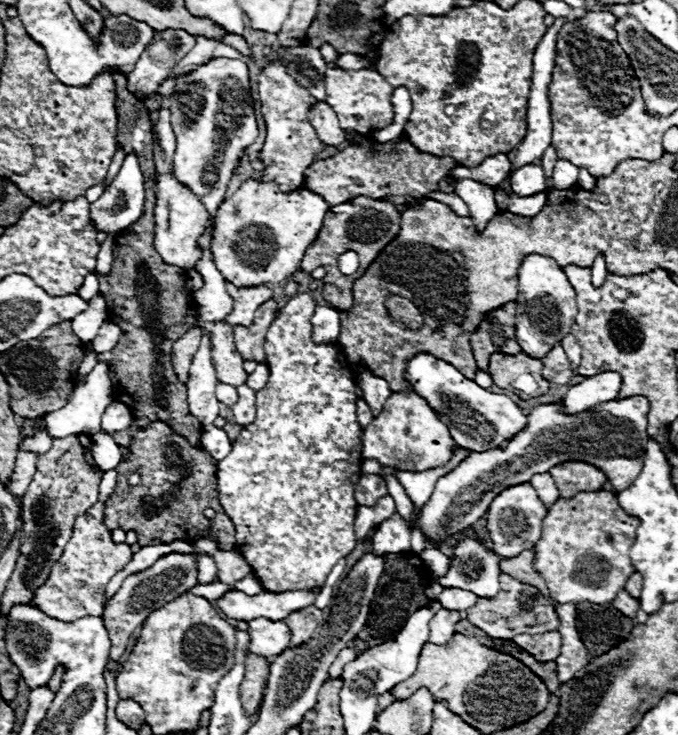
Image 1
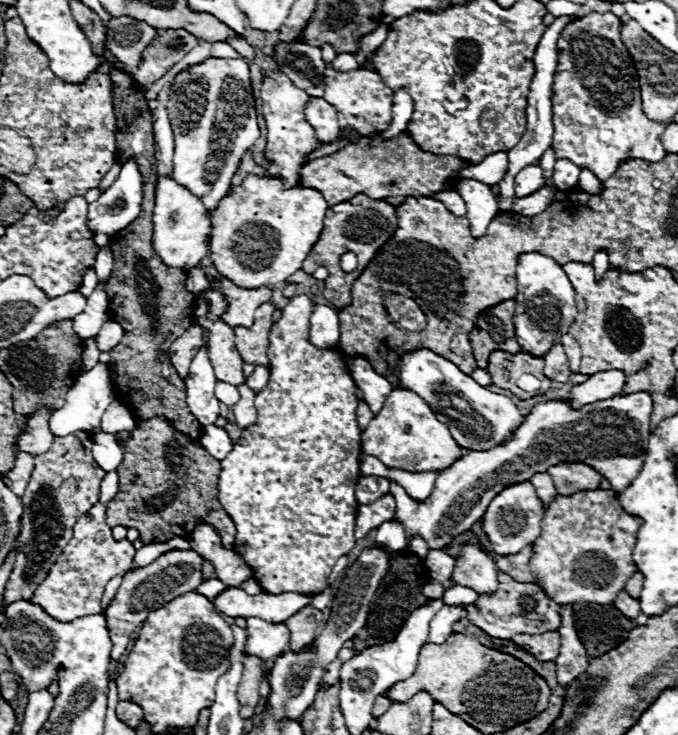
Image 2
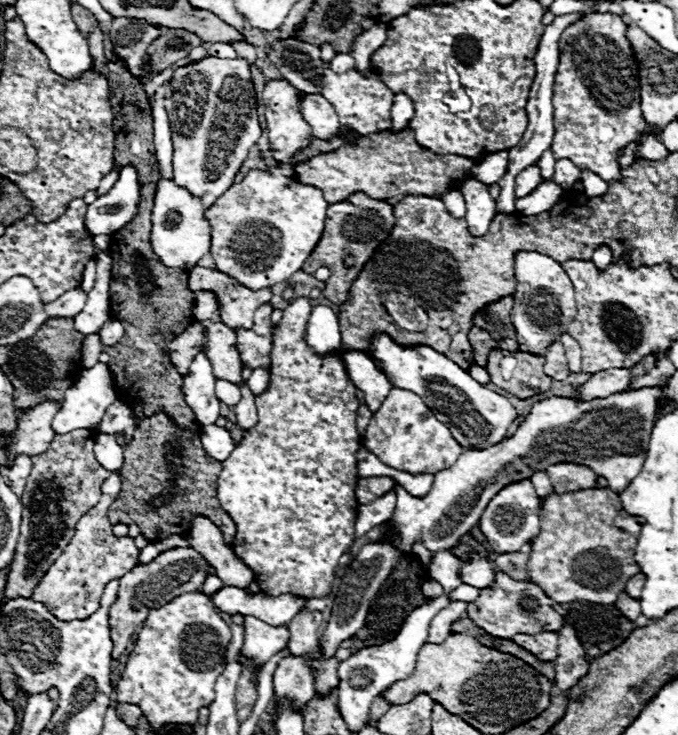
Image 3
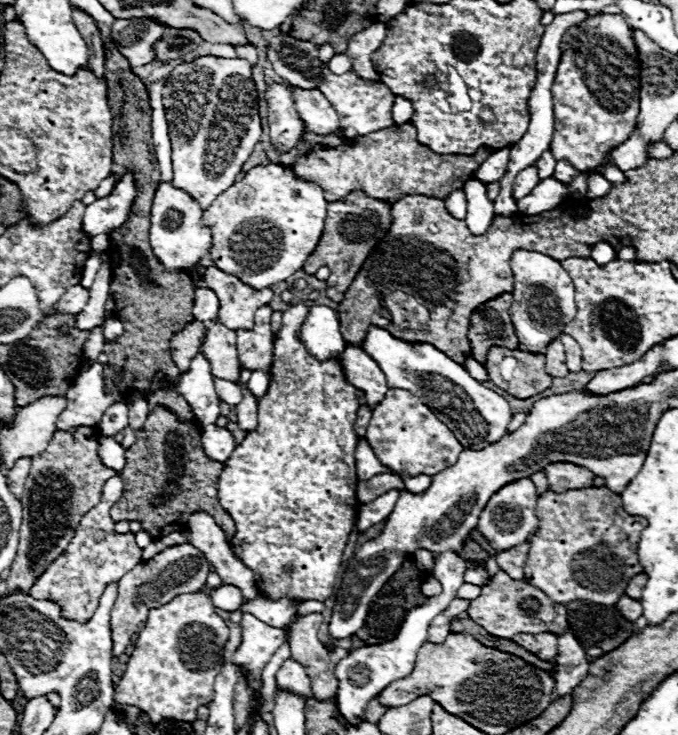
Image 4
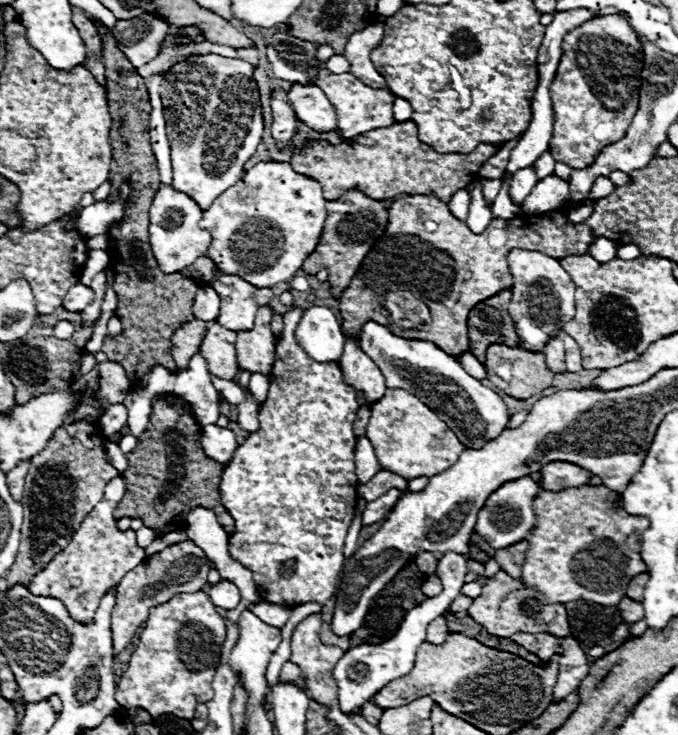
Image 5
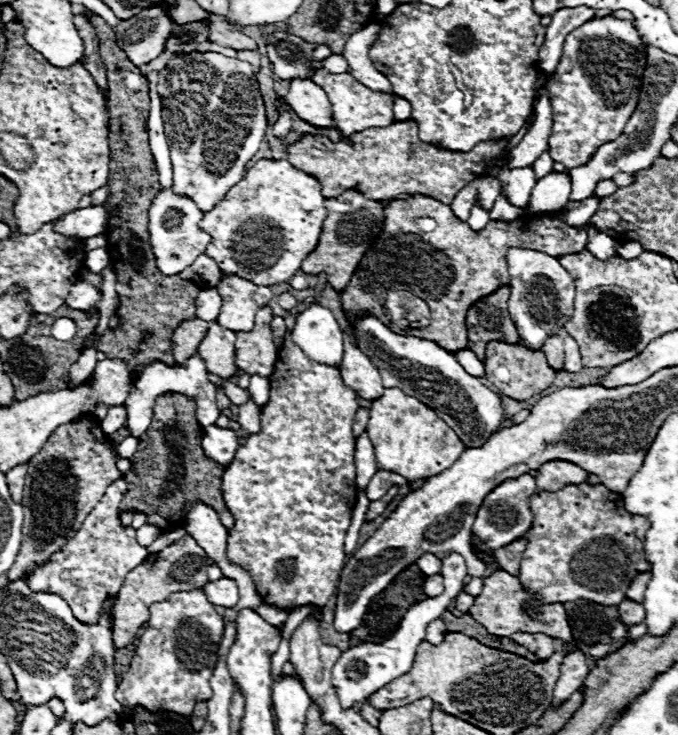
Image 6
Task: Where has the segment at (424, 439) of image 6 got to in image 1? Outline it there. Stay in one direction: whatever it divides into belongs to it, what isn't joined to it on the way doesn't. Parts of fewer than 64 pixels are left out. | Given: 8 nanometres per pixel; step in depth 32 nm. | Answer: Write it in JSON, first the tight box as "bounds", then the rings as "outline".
{"bounds":[362,392,458,472],"outline":[[[392,392],[382,412],[372,420],[362,434],[362,456],[374,458],[384,466],[398,470],[424,472],[450,462],[458,450],[446,424],[442,424],[436,412],[414,392]]]}

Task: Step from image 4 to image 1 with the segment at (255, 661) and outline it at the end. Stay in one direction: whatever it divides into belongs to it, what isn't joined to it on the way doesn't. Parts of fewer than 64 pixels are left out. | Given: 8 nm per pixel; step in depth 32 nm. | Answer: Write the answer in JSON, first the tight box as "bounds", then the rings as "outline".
{"bounds":[248,620,290,656],"outline":[[[250,620],[248,622],[250,644],[248,652],[256,656],[278,656],[282,650],[290,646],[290,628],[284,622],[270,622],[270,620]]]}

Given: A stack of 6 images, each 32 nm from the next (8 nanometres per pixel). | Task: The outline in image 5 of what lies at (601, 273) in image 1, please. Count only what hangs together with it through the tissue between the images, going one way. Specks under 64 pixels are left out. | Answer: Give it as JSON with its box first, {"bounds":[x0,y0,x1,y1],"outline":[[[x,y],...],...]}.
{"bounds":[590,236,616,260],"outline":[[[598,236],[592,244],[590,244],[590,254],[596,258],[596,260],[612,260],[616,256],[616,244],[604,236]]]}

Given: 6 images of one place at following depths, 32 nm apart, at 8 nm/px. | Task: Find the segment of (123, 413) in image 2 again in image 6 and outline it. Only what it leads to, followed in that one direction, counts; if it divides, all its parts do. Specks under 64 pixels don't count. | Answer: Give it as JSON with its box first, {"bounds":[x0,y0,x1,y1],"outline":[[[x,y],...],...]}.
{"bounds":[100,406,126,436],"outline":[[[114,406],[110,408],[108,416],[104,420],[100,420],[102,430],[106,432],[106,436],[110,436],[112,432],[116,432],[118,428],[126,426],[126,408],[124,406]]]}

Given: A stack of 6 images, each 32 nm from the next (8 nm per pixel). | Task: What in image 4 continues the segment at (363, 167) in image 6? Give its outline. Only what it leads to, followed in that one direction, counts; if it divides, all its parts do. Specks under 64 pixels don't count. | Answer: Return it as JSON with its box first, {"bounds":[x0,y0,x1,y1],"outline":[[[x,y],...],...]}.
{"bounds":[292,122,492,202],"outline":[[[406,122],[402,126],[390,126],[358,136],[350,144],[340,144],[336,148],[316,146],[308,156],[296,158],[292,168],[304,180],[316,182],[324,190],[328,202],[336,202],[352,190],[362,190],[376,200],[388,200],[400,194],[422,194],[446,200],[450,192],[460,190],[470,178],[474,178],[474,170],[478,170],[492,152],[492,148],[478,148],[472,156],[436,154],[416,140],[416,128],[412,122]]]}

